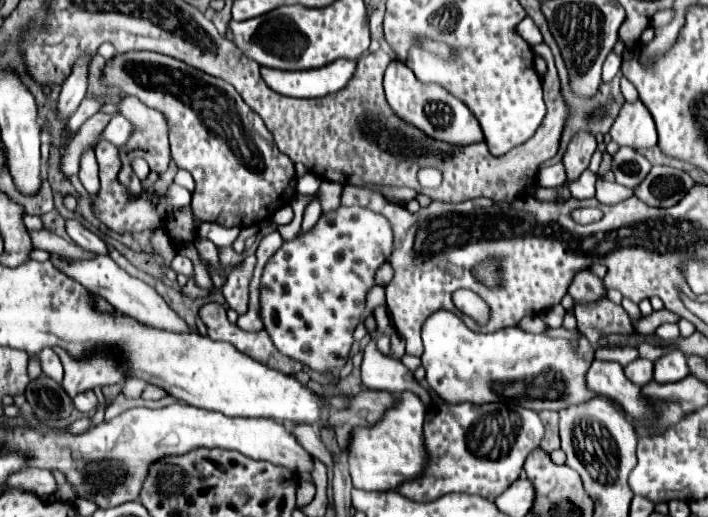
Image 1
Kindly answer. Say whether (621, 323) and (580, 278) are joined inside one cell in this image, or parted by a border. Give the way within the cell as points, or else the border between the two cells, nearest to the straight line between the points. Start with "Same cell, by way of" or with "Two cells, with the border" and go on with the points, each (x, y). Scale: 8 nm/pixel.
Two cells, with the border (575, 303), (596, 302), (597, 300), (599, 300), (599, 298), (607, 296)

